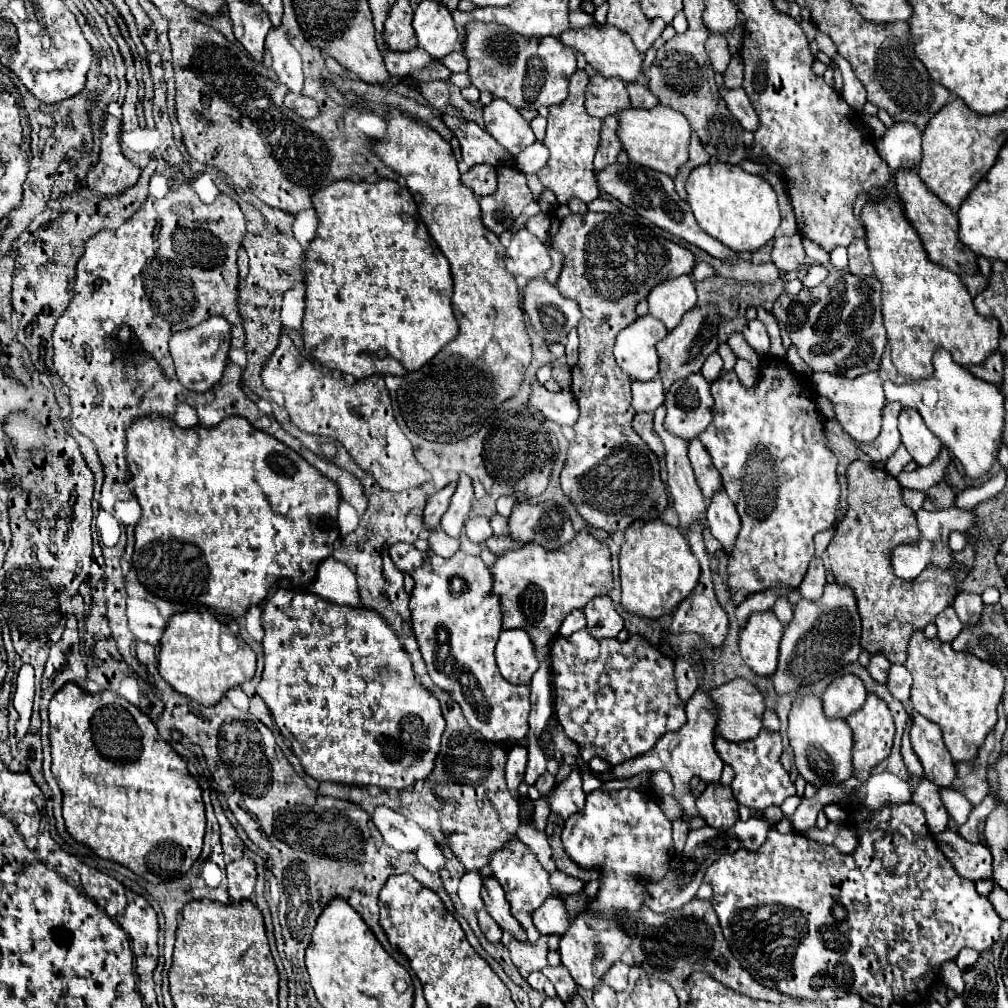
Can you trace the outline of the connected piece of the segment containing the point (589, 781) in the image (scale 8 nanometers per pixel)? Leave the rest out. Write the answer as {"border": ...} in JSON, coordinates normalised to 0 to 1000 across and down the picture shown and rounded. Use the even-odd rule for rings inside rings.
{"border":[[[576,750],[571,751],[571,756],[576,763],[577,766],[577,774],[578,774],[578,784],[580,787],[585,787],[586,785],[593,783],[596,781],[596,775],[594,775],[591,771],[588,771],[586,768],[583,759],[576,753]]]}

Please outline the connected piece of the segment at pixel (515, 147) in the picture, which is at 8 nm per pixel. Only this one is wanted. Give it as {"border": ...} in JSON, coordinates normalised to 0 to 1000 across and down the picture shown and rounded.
{"border":[[[489,98],[485,104],[481,104],[479,118],[483,132],[511,156],[523,144],[531,142],[531,134],[527,130],[525,120],[499,98]]]}

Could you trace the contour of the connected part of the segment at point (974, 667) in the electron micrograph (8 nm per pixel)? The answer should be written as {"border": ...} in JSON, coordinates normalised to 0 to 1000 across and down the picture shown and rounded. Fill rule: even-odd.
{"border":[[[910,626],[902,636],[898,662],[906,670],[904,697],[908,705],[934,721],[945,755],[965,755],[979,727],[989,717],[989,699],[995,689],[993,664],[963,648],[945,646],[941,638],[934,638],[930,632],[920,636],[916,626]]]}

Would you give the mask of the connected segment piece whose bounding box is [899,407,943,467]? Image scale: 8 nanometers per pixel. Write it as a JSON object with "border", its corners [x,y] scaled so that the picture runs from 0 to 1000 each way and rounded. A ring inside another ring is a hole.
{"border":[[[898,404],[892,412],[894,439],[912,463],[924,461],[934,449],[934,438],[918,424],[910,406]]]}

